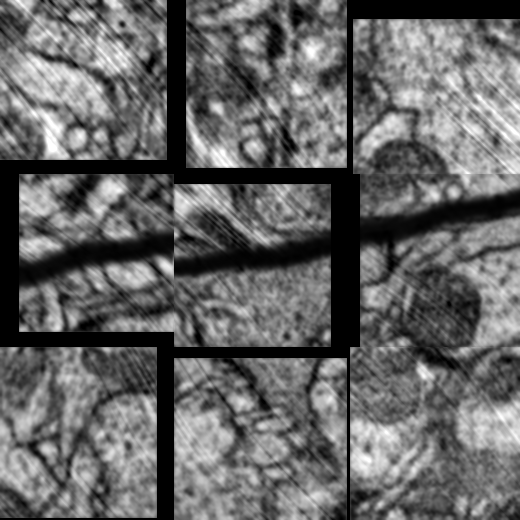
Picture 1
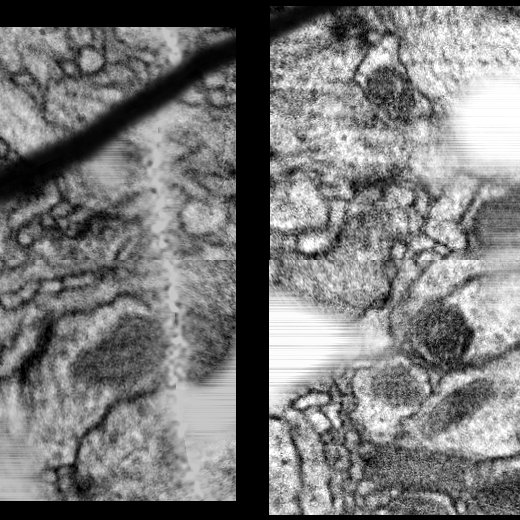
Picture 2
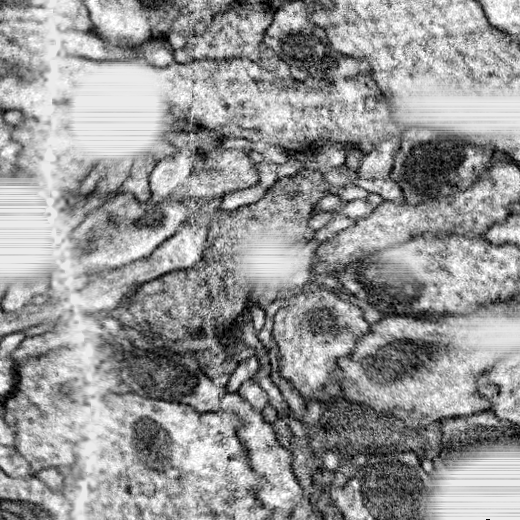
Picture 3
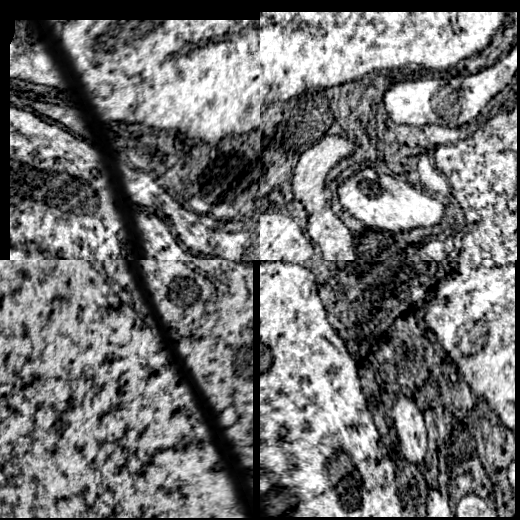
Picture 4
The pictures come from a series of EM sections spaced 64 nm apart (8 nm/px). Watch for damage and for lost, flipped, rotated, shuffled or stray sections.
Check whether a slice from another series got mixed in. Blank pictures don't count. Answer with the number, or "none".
4

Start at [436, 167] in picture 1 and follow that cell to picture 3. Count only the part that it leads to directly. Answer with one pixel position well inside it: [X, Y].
[292, 37]

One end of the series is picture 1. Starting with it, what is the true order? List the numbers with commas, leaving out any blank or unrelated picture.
1, 2, 3

